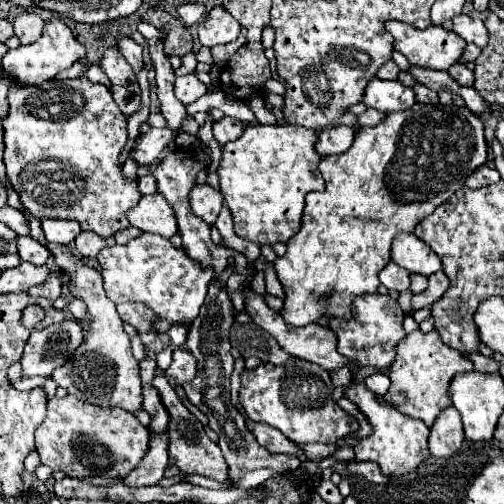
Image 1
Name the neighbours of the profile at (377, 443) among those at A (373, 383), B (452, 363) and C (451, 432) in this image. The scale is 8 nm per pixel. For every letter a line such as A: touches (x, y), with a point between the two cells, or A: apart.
A: touches (369, 389)
B: touches (406, 415)
C: touches (427, 442)

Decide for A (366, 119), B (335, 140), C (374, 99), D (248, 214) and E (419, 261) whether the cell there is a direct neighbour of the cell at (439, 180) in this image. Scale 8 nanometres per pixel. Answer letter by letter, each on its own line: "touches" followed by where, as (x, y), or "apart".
A: touches (373, 125)
B: touches (345, 150)
C: touches (400, 110)
D: touches (305, 196)
E: touches (393, 240)

